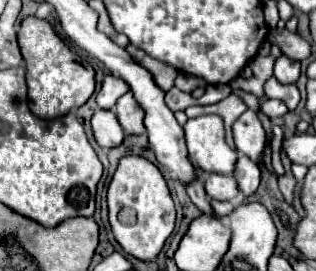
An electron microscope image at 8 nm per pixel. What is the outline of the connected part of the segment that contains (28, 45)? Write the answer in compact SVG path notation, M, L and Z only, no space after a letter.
M26 17L18 31L18 45L26 61L26 83L28 83L28 105L30 111L40 119L54 119L82 107L94 93L94 69L88 61L74 55L68 45L54 33L48 21L38 17Z

